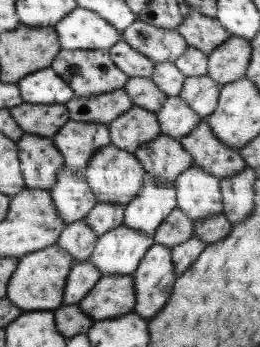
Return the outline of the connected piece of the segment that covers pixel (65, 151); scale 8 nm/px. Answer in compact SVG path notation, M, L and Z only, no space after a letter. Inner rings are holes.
M70 118L53 140L64 156L64 167L83 175L93 154L111 143L111 129L103 123L83 123Z

